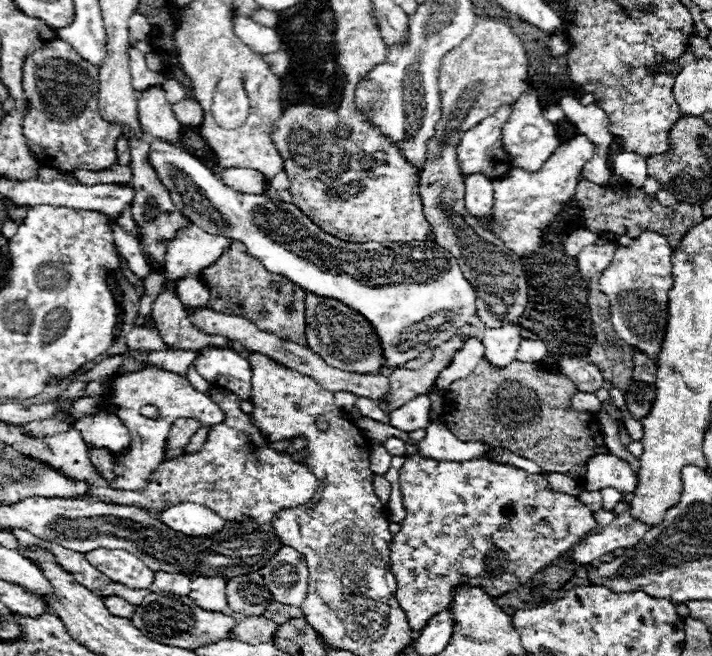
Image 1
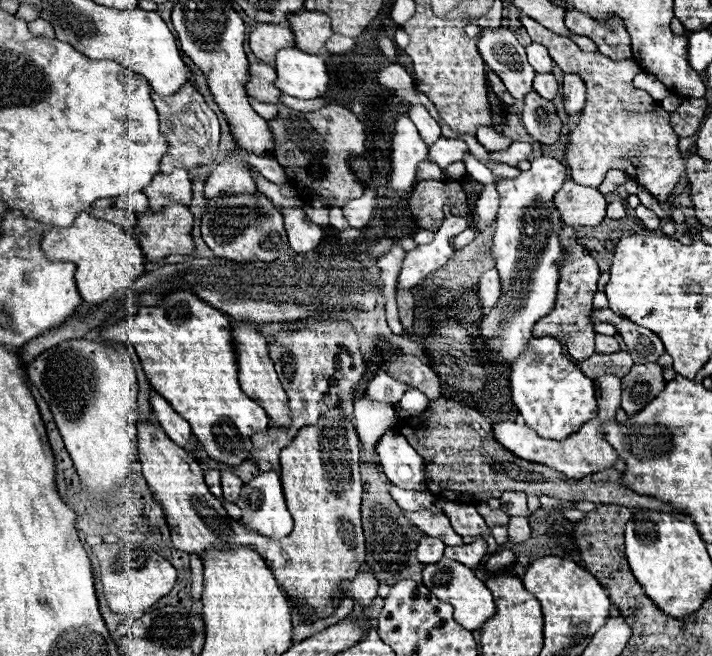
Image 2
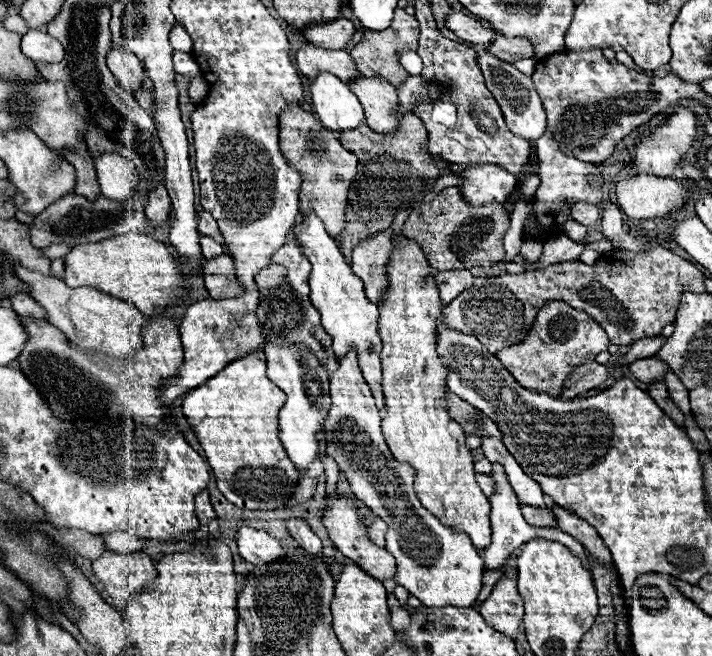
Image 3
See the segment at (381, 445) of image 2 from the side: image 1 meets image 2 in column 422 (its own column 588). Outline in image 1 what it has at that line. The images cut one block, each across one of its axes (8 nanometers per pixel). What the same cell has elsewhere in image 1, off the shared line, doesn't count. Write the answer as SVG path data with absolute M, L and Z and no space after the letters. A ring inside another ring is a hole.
M600 454L600 456L592 456L592 460L588 460L586 482L584 482L586 490L616 488L624 494L630 494L630 492L634 492L636 484L638 484L638 478L626 460L622 460L614 454Z

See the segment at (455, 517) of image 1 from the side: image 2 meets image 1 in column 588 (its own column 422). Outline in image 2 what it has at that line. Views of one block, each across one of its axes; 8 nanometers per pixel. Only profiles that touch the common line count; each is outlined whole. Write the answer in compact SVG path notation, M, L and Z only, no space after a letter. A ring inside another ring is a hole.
M416 510L416 512L404 512L404 516L418 526L426 536L438 536L446 546L462 546L462 536L458 536L450 520L444 514L438 514L434 510Z

